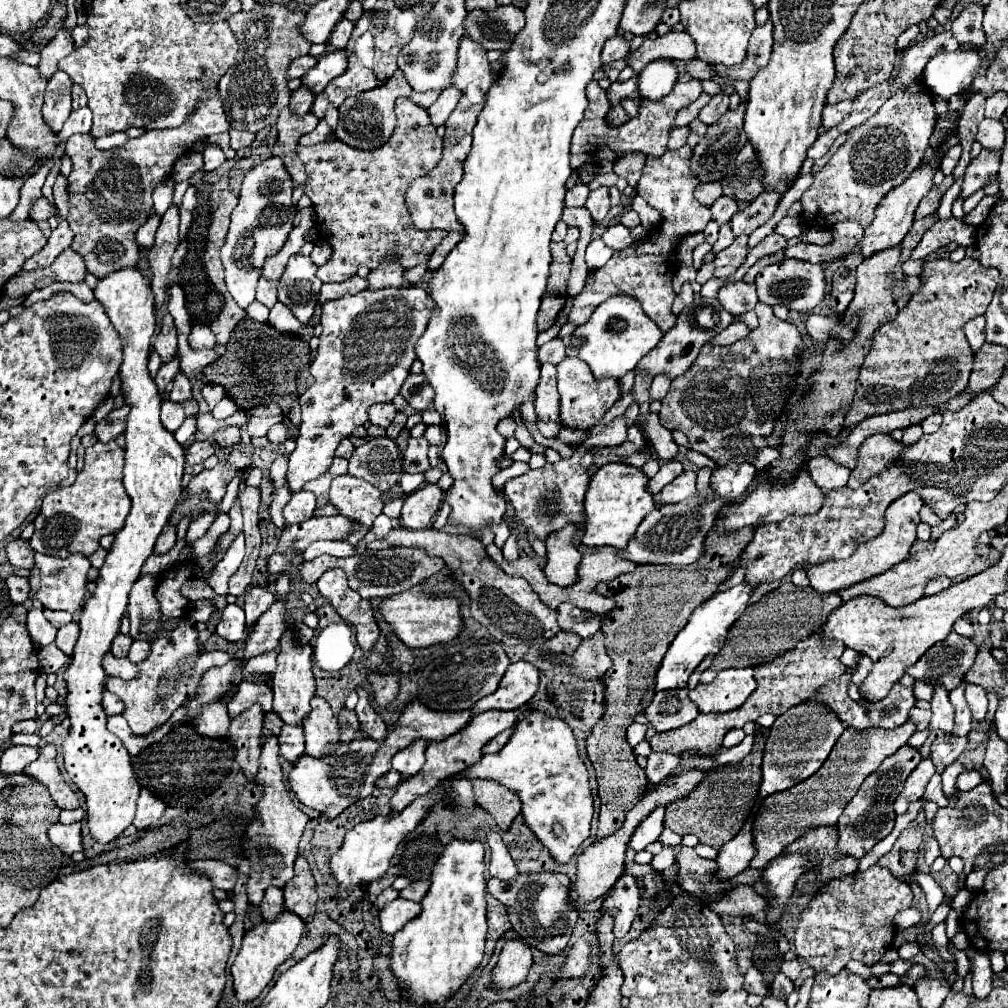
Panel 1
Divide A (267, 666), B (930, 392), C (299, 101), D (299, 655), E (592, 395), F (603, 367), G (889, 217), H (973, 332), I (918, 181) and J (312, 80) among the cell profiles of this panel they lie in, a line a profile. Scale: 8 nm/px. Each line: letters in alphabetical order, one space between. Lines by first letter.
A
B
C
D
E
F
G I
H
J

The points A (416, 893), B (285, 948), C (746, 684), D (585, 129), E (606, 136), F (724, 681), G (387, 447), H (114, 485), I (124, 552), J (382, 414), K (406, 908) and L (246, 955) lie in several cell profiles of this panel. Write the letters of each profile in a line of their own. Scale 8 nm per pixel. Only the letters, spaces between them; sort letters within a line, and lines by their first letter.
A
B L
C F
D E
G
H
I
J
K

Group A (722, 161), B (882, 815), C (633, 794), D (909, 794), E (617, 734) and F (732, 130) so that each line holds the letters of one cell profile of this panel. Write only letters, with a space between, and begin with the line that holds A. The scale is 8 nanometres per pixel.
A F
B
C E
D

